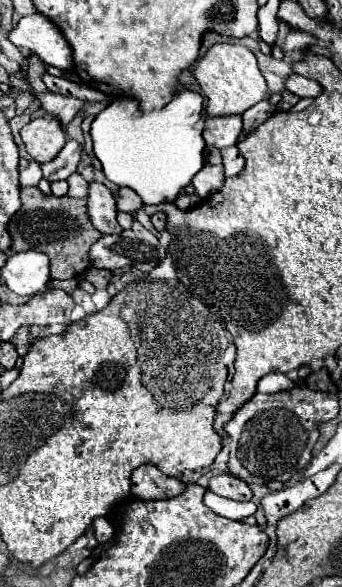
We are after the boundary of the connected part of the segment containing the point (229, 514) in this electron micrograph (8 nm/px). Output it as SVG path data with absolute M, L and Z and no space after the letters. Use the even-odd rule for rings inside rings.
M211 490L205 492L205 506L209 506L215 514L231 520L243 520L245 516L255 514L257 506L252 501L240 502L228 498L221 498Z

